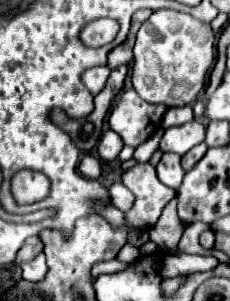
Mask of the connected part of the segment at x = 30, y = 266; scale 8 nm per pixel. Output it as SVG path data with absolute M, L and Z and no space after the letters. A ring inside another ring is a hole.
M40 253L34 261L22 265L22 277L26 281L42 281L44 279L44 255Z

